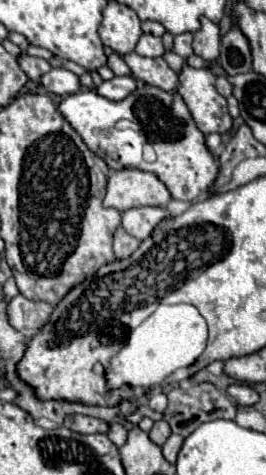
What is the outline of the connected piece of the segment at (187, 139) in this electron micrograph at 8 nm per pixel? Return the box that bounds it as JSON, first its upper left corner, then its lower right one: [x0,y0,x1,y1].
[58,84,216,200]

